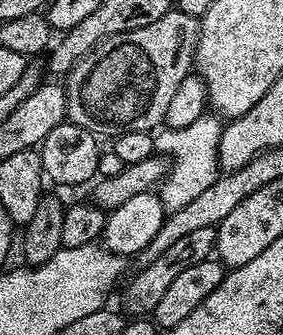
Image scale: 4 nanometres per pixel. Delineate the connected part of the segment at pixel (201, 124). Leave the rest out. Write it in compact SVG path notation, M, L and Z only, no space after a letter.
M206 113L199 121L192 125L183 125L183 129L161 129L155 135L155 147L158 152L171 157L171 166L168 175L165 176L159 187L161 203L166 212L183 209L217 180L219 164L217 162L217 150L221 140L222 120L216 114Z

